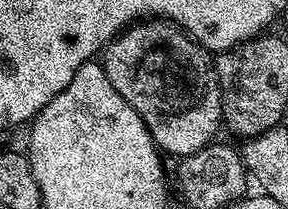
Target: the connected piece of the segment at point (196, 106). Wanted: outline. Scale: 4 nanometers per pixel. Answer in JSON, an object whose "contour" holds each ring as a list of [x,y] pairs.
{"contour":[[[141,20],[130,26],[128,30],[122,30],[120,35],[111,39],[108,46],[105,47],[103,51],[103,65],[107,72],[107,80],[111,80],[112,86],[115,87],[115,92],[119,92],[119,96],[123,96],[123,100],[127,100],[127,104],[131,104],[131,108],[135,108],[135,112],[139,112],[139,116],[144,120],[145,125],[149,127],[153,143],[157,145],[158,150],[166,155],[174,154],[174,159],[177,160],[191,156],[195,152],[199,152],[203,147],[210,145],[216,139],[213,137],[216,136],[217,129],[222,129],[221,85],[217,79],[214,55],[206,50],[205,47],[193,41],[181,27],[173,25],[172,22],[168,20]]]}

